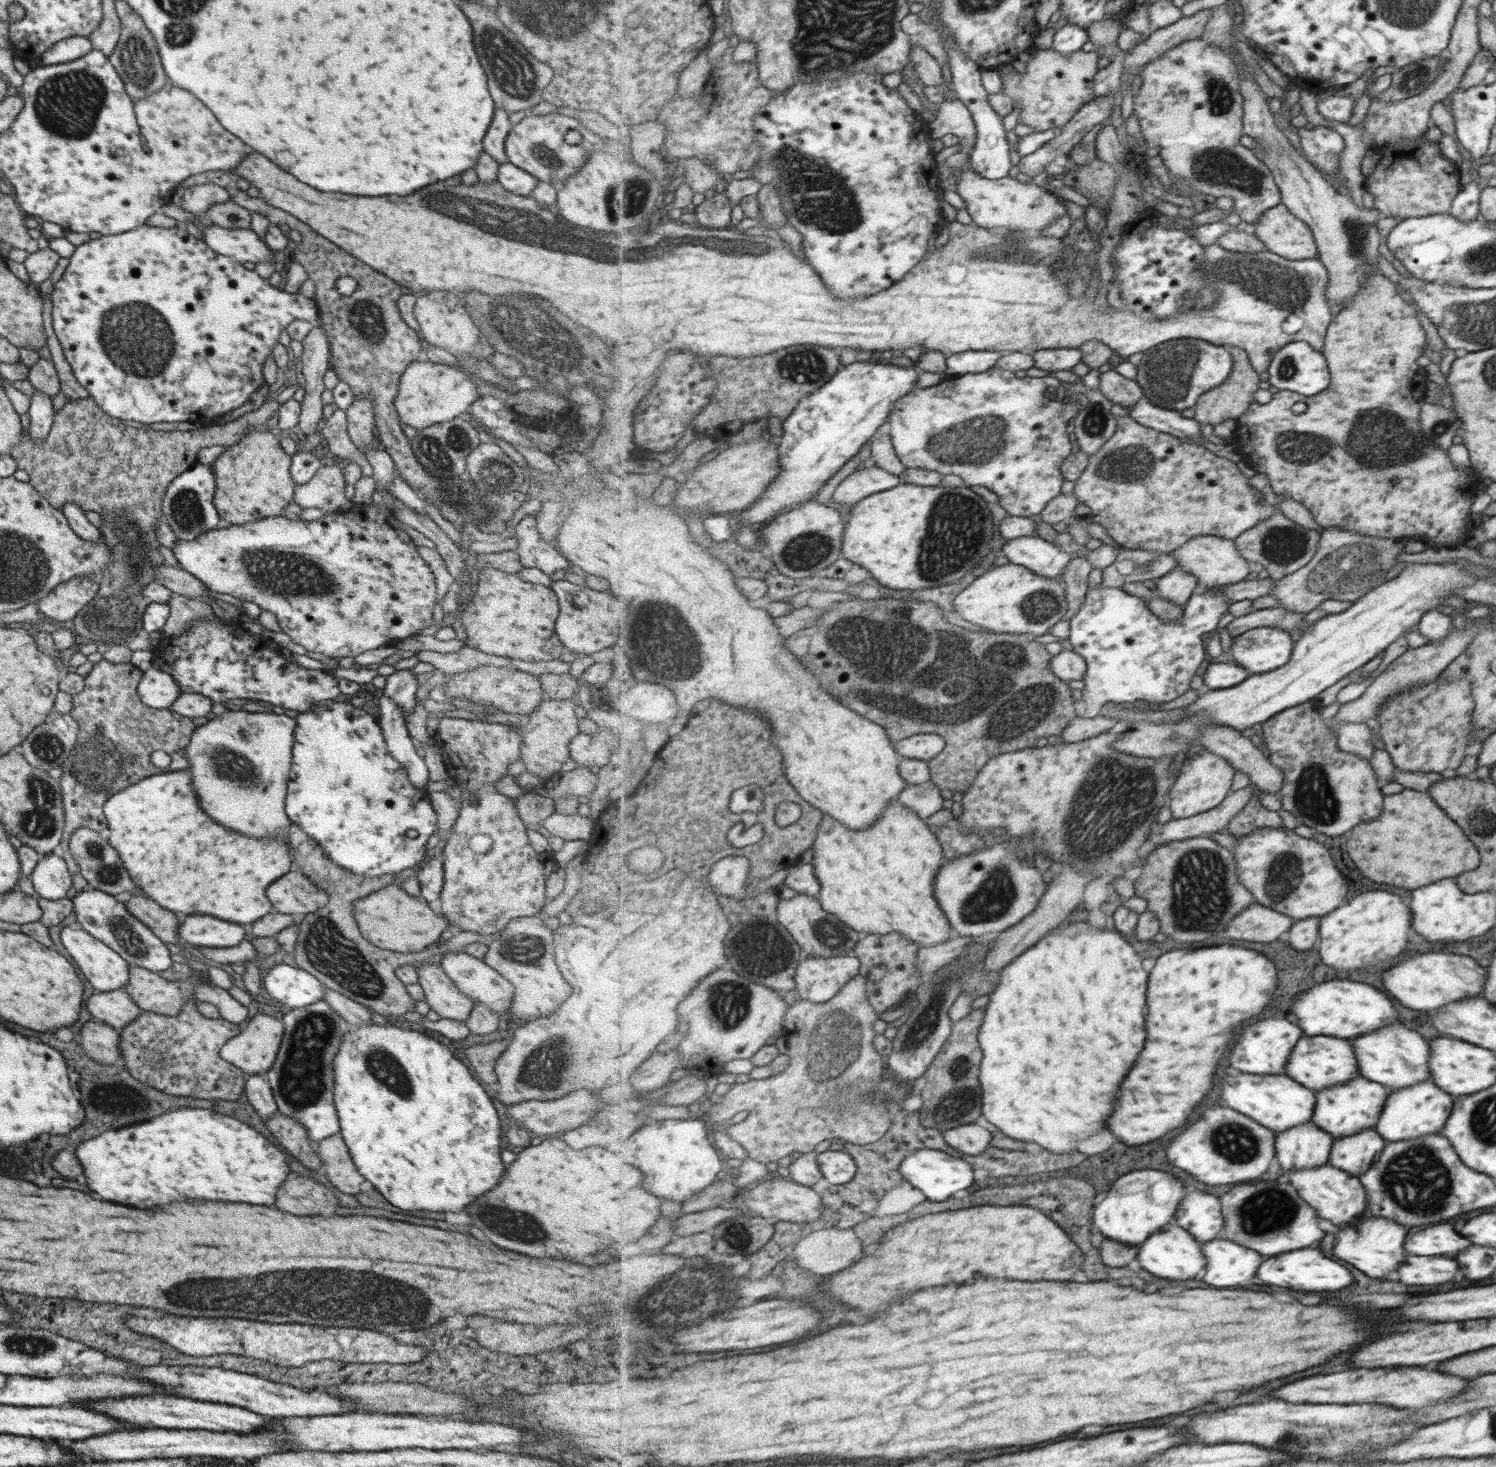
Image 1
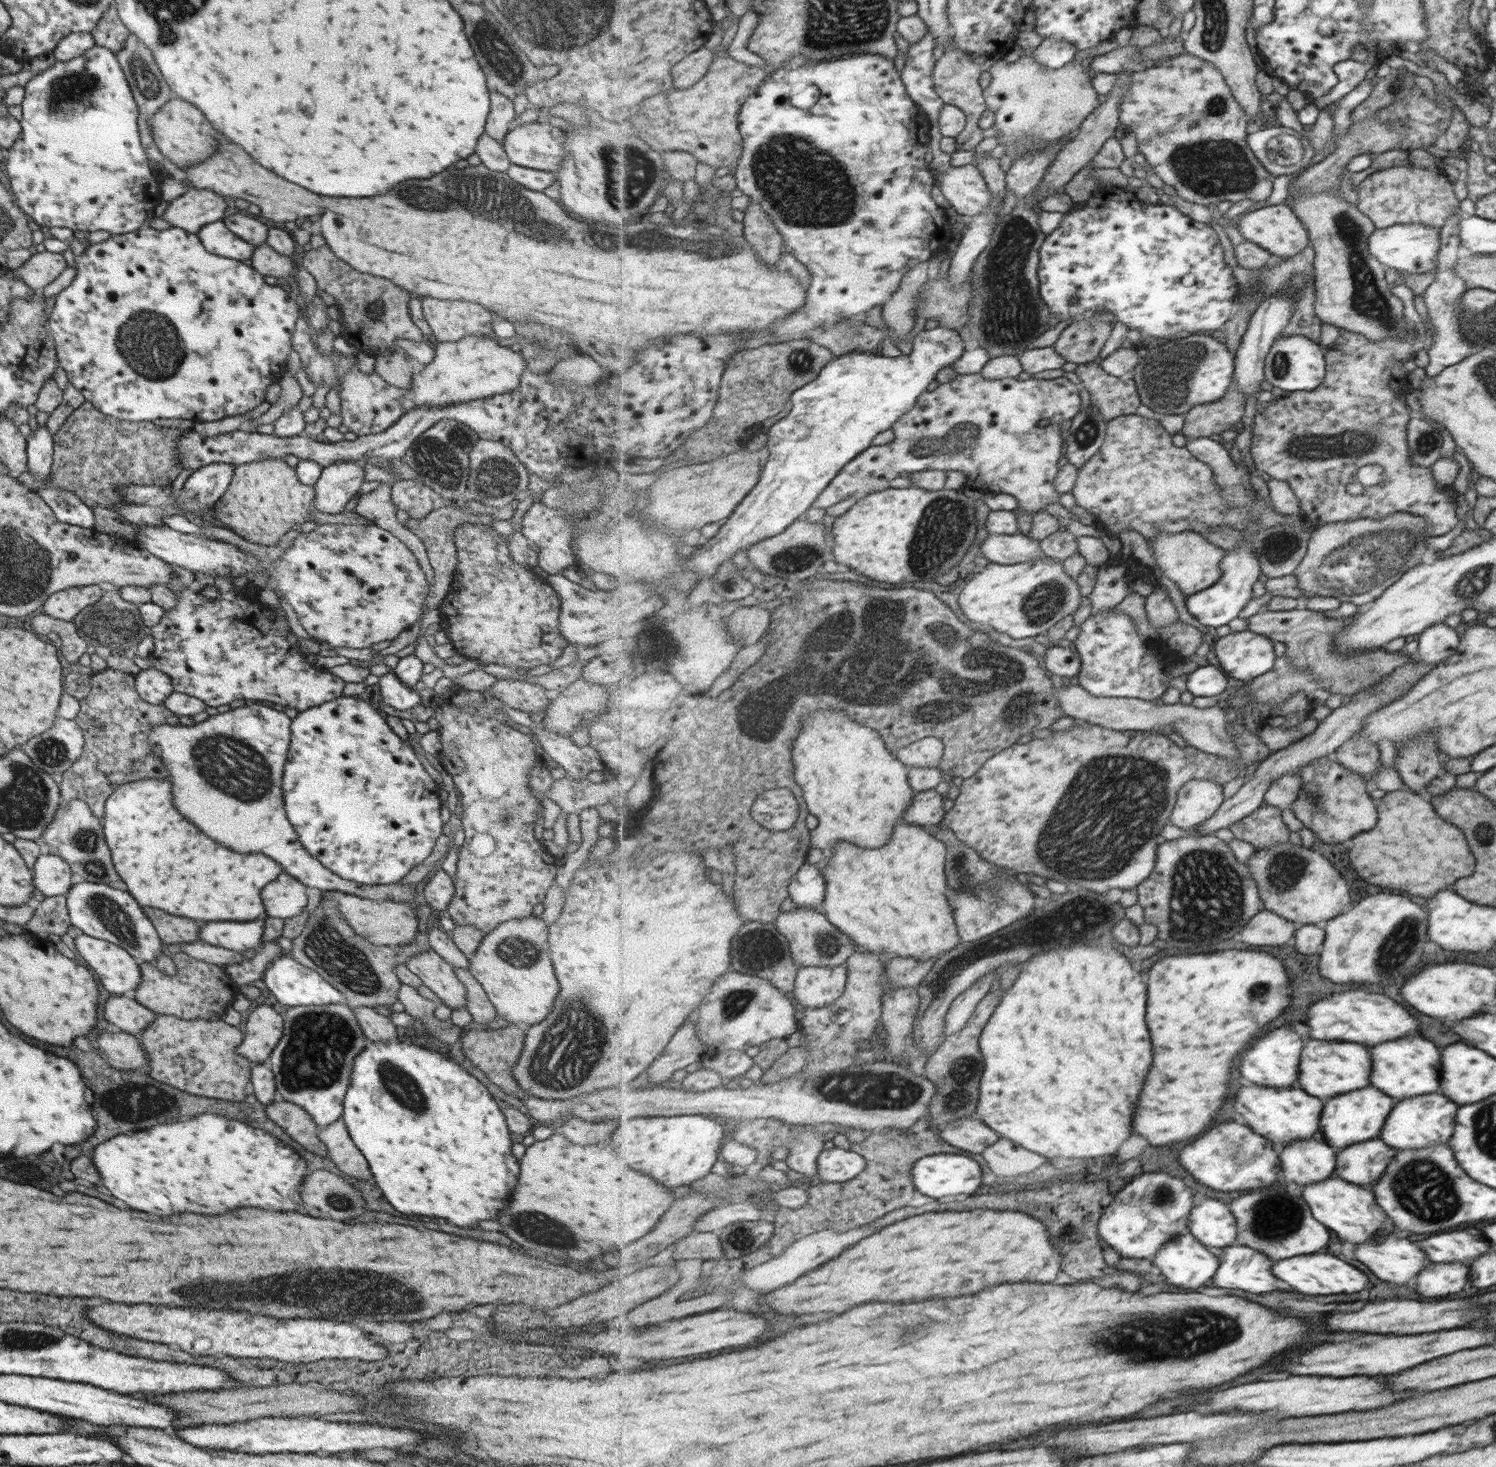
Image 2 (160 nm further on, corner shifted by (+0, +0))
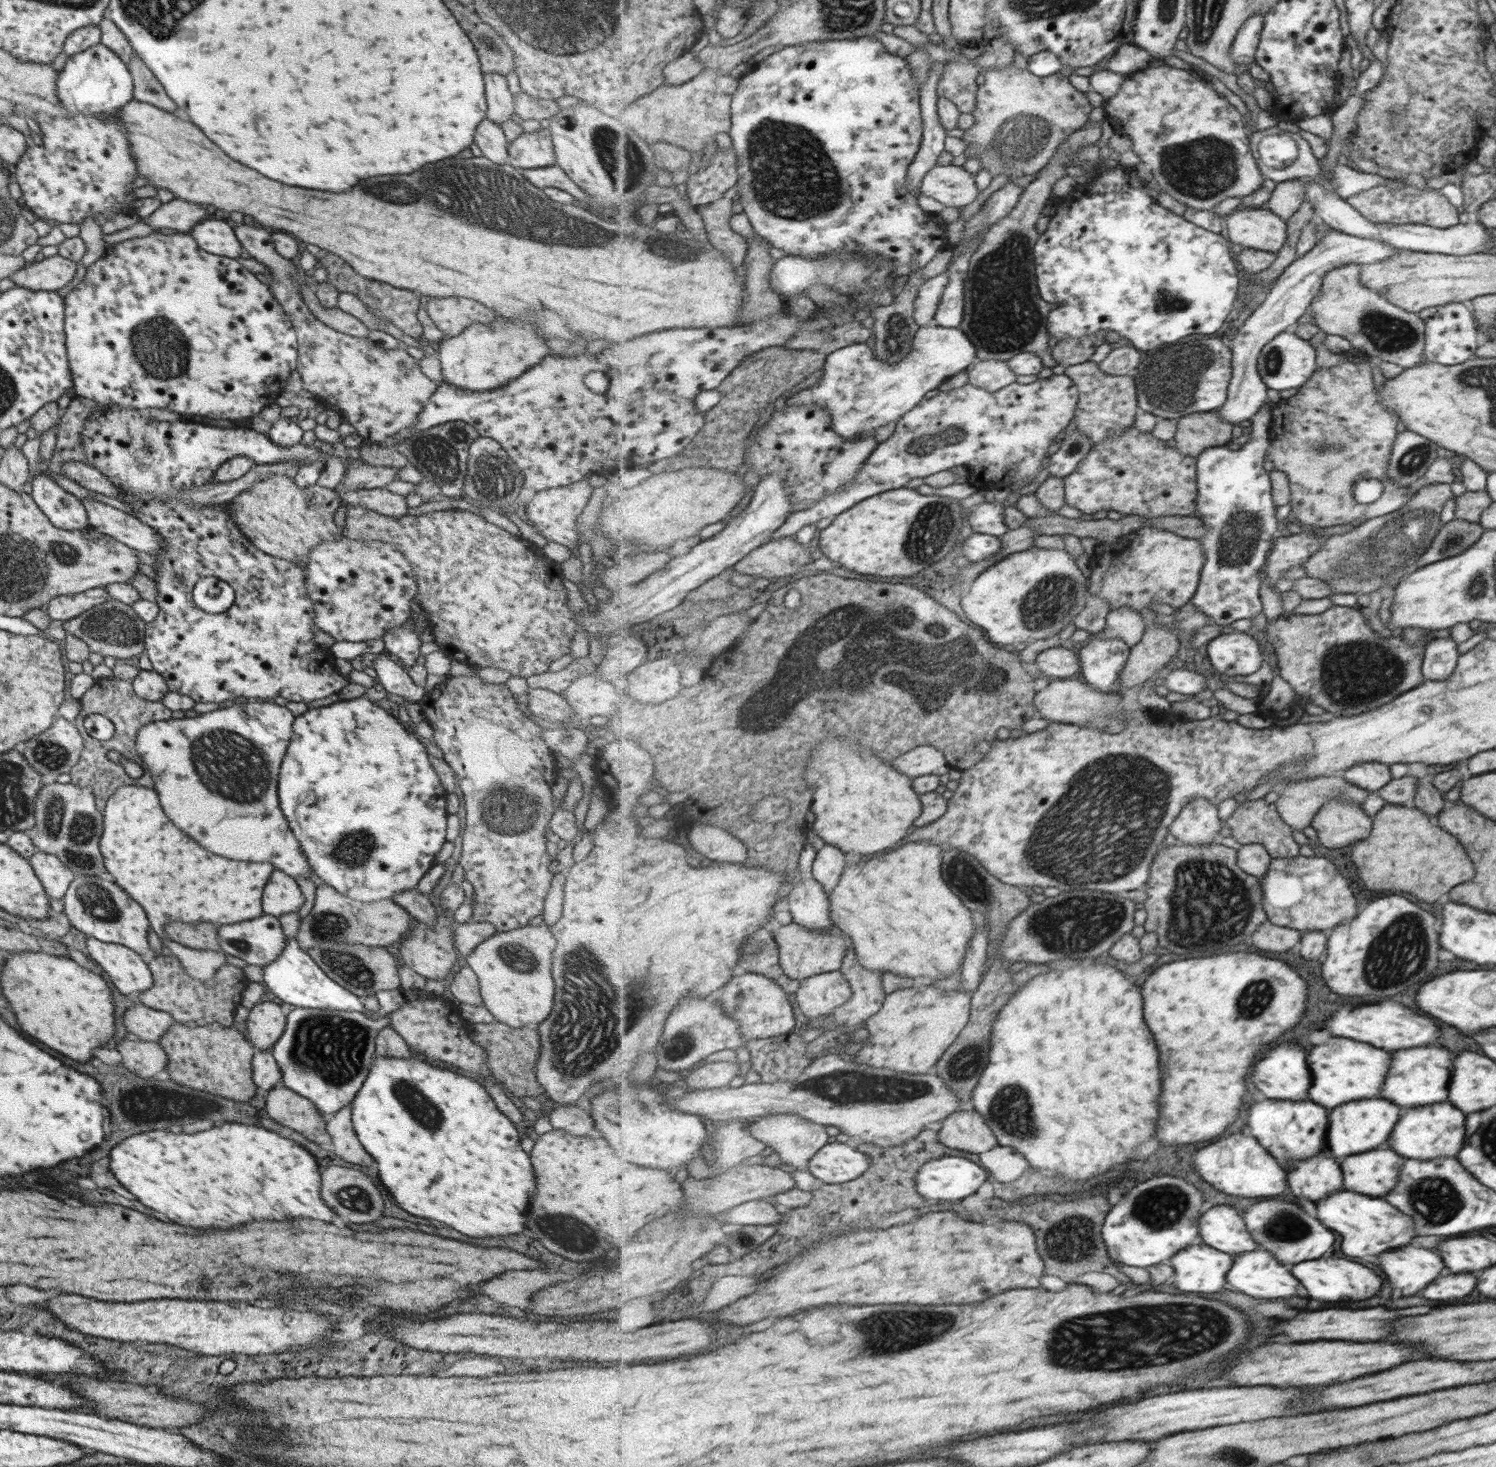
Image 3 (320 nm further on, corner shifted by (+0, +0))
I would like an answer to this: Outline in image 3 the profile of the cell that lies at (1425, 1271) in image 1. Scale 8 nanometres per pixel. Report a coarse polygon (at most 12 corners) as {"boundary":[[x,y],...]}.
{"boundary":[[1441,1276],[1427,1300],[1461,1302],[1475,1288],[1475,1276]]}

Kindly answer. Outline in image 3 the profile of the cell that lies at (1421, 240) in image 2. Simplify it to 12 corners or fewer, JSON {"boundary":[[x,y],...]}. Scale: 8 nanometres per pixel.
{"boundary":[[1331,229],[1284,267],[1231,340],[1225,423],[1267,403],[1259,355],[1291,330],[1324,275],[1399,248]]}

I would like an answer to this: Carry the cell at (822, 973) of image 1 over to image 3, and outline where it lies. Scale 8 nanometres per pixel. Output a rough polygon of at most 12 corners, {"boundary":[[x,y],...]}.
{"boundary":[[840,970],[800,982],[796,1001],[812,1024],[849,1002]]}

